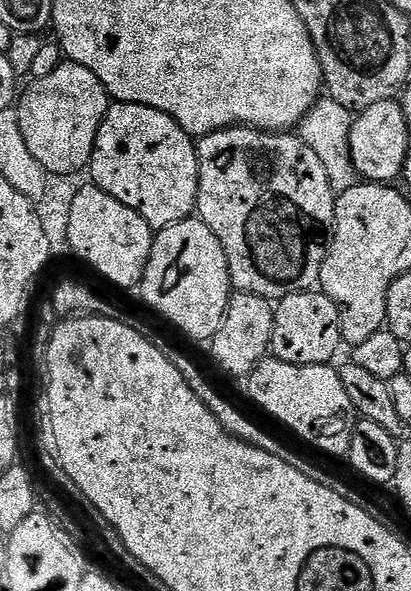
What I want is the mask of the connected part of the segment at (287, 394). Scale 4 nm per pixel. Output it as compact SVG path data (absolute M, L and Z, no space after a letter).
M267 358L256 366L256 370L246 380L248 395L268 415L273 415L284 427L289 427L300 439L305 439L312 447L325 451L328 455L348 455L352 444L352 434L358 422L358 416L346 388L342 386L339 370L332 365L290 365L280 359Z

